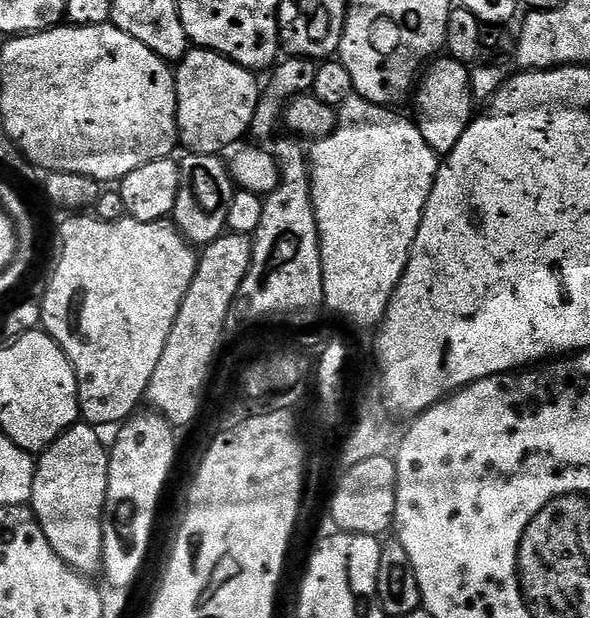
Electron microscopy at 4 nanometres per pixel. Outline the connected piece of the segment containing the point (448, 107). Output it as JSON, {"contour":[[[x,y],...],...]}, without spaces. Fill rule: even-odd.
{"contour":[[[445,55],[436,58],[425,70],[416,88],[413,122],[426,143],[439,156],[447,155],[457,145],[461,135],[474,118],[470,68]]]}

